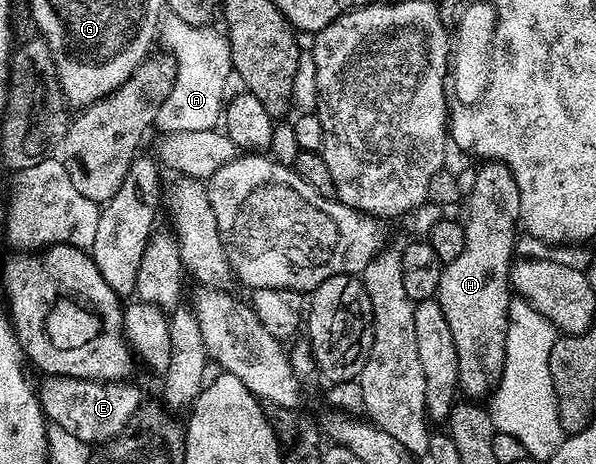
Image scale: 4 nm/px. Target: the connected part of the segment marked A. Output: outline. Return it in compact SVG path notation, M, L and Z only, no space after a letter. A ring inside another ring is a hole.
M177 17L167 18L161 24L160 39L166 42L165 50L174 56L176 77L172 93L168 93L154 118L154 127L159 132L212 131L219 126L224 115L222 94L226 91L226 78L232 75L232 64L227 36L212 28Z

